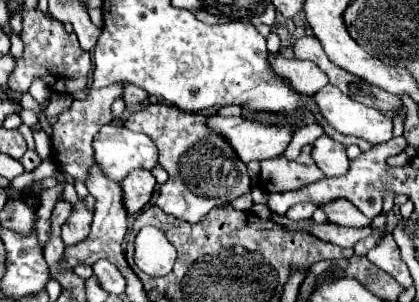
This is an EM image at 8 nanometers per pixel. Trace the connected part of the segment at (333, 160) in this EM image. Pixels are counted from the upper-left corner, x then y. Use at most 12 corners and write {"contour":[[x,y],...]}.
{"contour":[[328,135],[314,143],[314,161],[326,177],[348,171],[346,147]]}

